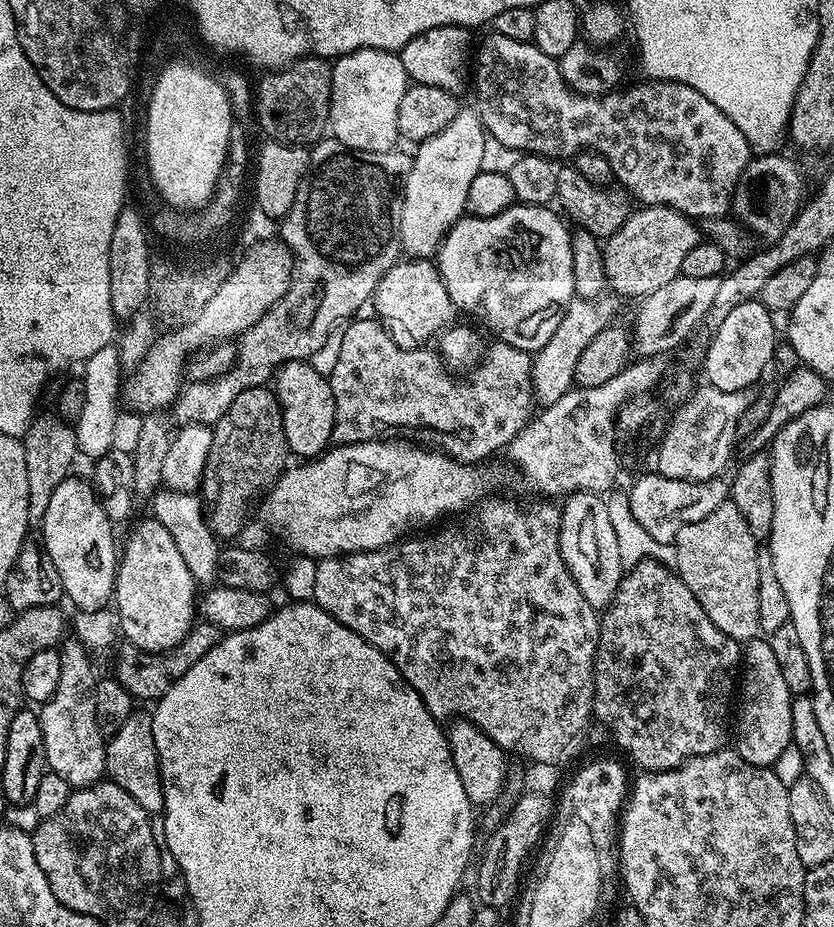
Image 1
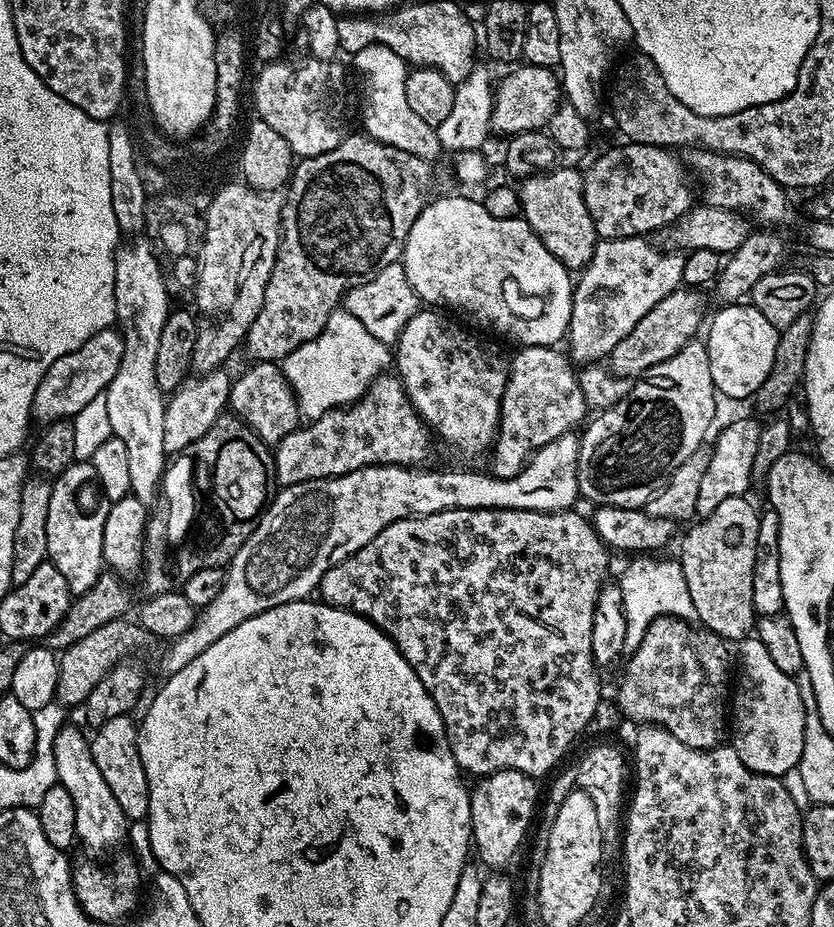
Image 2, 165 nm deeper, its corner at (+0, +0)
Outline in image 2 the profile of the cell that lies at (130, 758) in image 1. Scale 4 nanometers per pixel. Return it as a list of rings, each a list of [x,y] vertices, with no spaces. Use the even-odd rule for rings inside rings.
[[[131,715],[110,718],[110,722],[95,729],[90,740],[94,763],[98,765],[106,786],[110,786],[110,794],[114,794],[118,806],[122,806],[124,819],[129,822],[143,821],[150,806],[150,786],[146,782],[146,770],[142,770],[142,758],[138,750],[138,724],[132,719]]]

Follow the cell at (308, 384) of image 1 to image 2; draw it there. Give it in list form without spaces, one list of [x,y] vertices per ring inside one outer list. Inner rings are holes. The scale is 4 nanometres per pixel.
[[[255,361],[254,366],[233,379],[230,388],[229,409],[256,432],[258,438],[269,446],[279,444],[301,421],[296,396],[275,361]]]

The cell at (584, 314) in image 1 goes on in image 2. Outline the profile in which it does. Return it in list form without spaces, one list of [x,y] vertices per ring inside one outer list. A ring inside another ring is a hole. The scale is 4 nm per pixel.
[[[643,236],[600,240],[589,264],[579,273],[572,290],[572,313],[566,333],[566,352],[573,365],[607,361],[614,346],[618,346],[662,298],[681,287],[684,256],[679,251],[663,252],[650,241]]]

